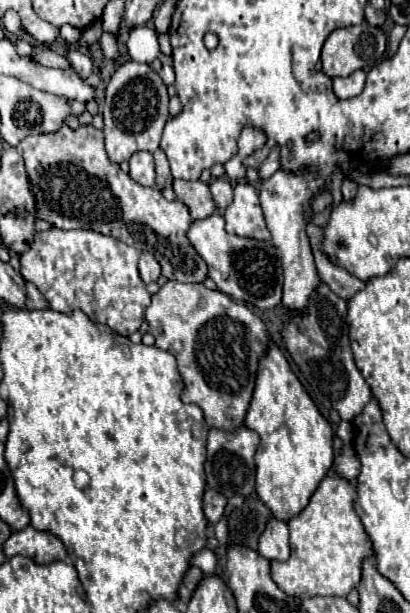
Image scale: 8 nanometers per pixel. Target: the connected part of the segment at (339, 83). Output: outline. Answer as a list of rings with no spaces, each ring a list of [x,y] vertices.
[[[356,70],[354,74],[350,74],[346,78],[334,78],[334,94],[338,98],[358,96],[364,90],[364,80],[366,80],[364,70]]]

